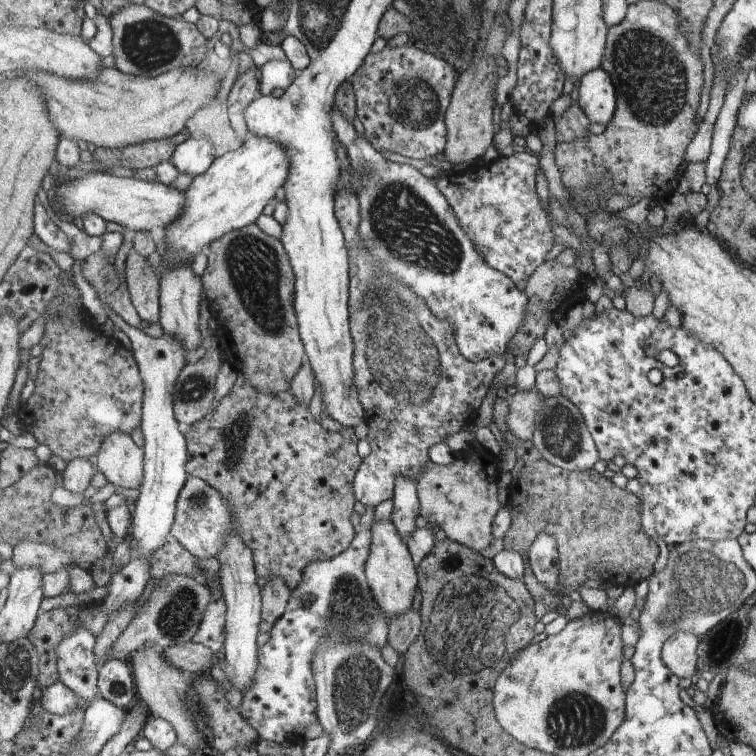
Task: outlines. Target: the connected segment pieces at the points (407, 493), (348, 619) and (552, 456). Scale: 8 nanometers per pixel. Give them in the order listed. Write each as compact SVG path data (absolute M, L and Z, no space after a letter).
M401 475L396 484L391 514L393 522L402 537L406 538L415 530L415 519L420 514L418 484L412 478Z
M357 531L351 547L331 560L311 563L300 586L292 589L285 614L273 626L271 640L259 648L254 681L245 689L239 707L261 739L303 745L308 728L319 722L313 663L321 645L357 641L380 649L389 644L390 621L376 601L366 576L371 547L372 532Z
M562 394L557 397L544 398L544 401L546 404L539 411L537 420L535 421L535 426L537 426L537 428L535 429L533 438L533 442L540 448L543 458L558 467L567 469L568 471L577 471L578 473L590 471L592 468L595 468L595 464L601 459L600 449L596 445L596 440L589 430L581 409L572 400L569 400Z

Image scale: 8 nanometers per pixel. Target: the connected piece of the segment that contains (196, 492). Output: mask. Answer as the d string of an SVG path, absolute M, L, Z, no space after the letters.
M188 475L177 501L176 522L173 523L171 537L196 558L215 557L224 547L224 540L232 526L231 512L224 496L208 481L195 475Z

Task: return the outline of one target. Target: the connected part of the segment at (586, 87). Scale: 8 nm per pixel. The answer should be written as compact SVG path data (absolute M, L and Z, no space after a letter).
M598 68L580 78L577 103L592 122L609 125L616 114L618 94L616 84L605 69Z

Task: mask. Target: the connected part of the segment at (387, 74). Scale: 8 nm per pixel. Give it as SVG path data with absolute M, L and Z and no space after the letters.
M415 46L389 48L369 54L364 65L352 77L358 100L358 116L364 126L365 136L378 150L389 150L409 158L441 158L446 152L448 128L446 112L452 102L452 94L459 78L455 76L455 65L443 57L423 52Z

